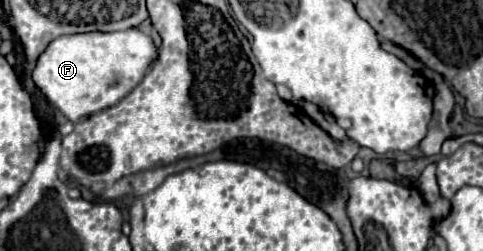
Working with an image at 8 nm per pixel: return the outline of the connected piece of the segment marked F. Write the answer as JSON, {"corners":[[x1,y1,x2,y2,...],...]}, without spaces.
{"corners":[[138,29,64,35,52,41,50,47,40,55,32,71,32,79,54,107,76,123,78,119,108,109,126,97,142,81,146,69,156,59,158,47,150,35]]}

